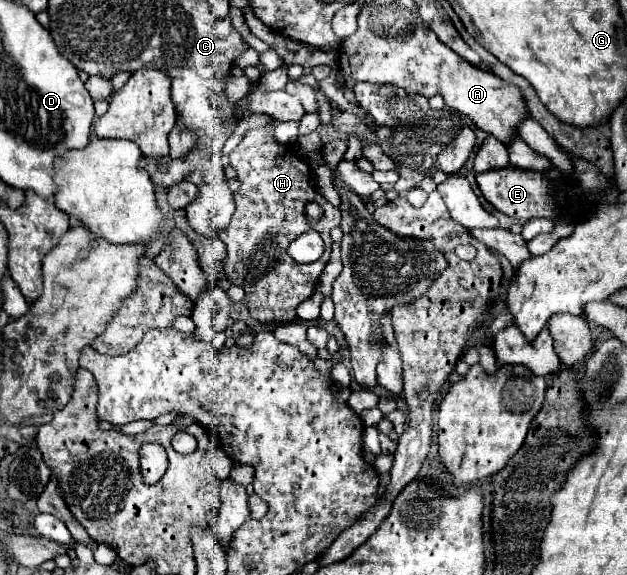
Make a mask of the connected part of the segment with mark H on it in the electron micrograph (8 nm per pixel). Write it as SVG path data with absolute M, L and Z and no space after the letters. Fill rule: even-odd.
M248 131L248 135L242 139L242 143L228 155L228 163L236 169L238 173L238 181L242 183L240 189L236 191L236 211L228 223L228 227L220 233L220 239L226 245L226 259L222 261L224 267L224 275L232 285L240 285L246 291L246 307L250 311L250 315L262 323L292 323L296 319L296 307L298 303L302 303L304 299L308 299L314 293L316 281L320 277L320 273L324 271L326 263L330 261L330 251L332 251L332 239L330 239L330 229L340 225L340 215L338 215L338 207L332 207L324 195L314 187L312 183L312 171L308 167L308 163L300 161L300 157L294 156L294 161L289 161L289 148L276 143L276 139L272 137L270 131ZM308 201L316 201L322 205L324 209L324 217L320 223L314 225L314 229L322 235L324 239L324 255L308 265L296 263L290 255L288 255L288 245L302 235L304 231L310 229L306 215L304 215L304 205Z

